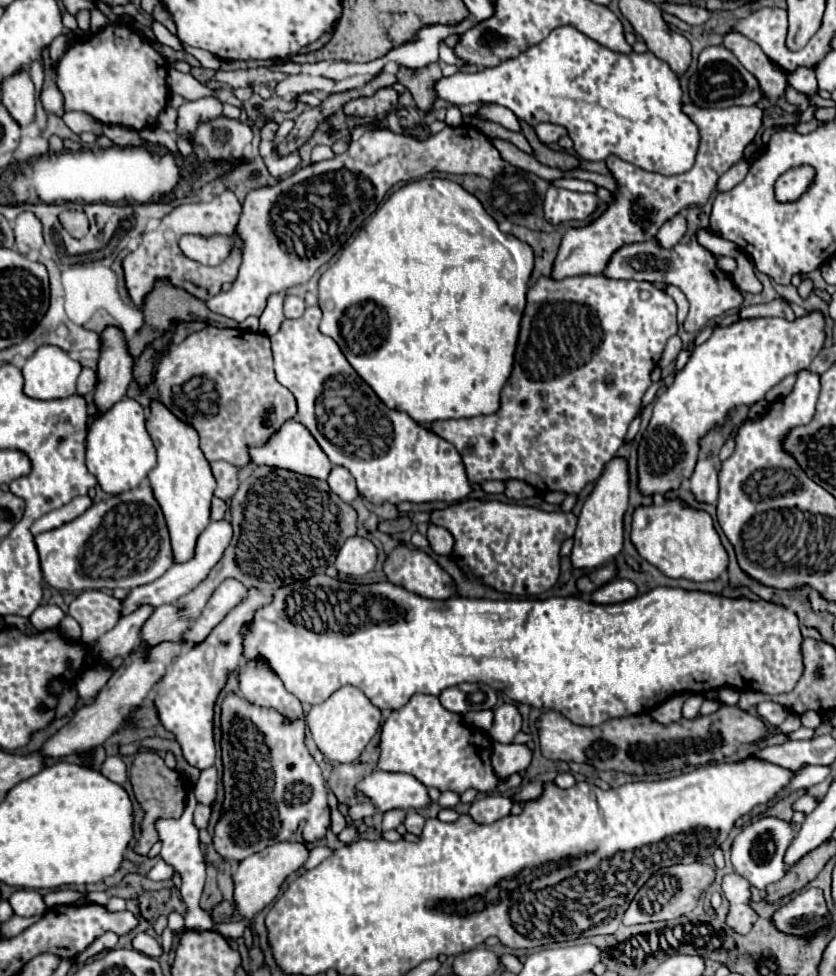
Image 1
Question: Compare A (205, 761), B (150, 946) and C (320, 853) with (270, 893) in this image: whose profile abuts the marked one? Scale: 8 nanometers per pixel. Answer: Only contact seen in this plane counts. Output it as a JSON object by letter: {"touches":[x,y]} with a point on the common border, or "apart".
{"A":"apart","B":"apart","C":{"touches":[308,856]}}

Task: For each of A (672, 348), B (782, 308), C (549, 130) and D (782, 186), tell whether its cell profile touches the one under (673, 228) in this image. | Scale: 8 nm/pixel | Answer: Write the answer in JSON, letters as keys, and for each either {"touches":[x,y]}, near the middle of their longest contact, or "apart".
{"A":"apart","B":"apart","C":"apart","D":"apart"}

